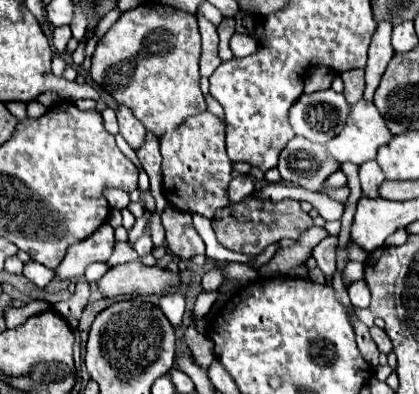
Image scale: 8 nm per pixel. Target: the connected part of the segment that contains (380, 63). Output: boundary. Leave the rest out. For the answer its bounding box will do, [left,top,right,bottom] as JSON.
[365,21,393,101]

